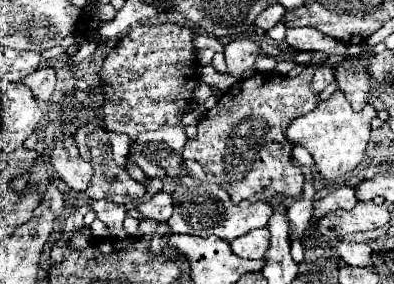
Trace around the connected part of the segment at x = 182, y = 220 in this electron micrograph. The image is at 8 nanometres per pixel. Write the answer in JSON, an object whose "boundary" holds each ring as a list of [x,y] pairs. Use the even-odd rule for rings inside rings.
{"boundary":[[[161,125],[157,131],[141,133],[129,147],[129,159],[137,163],[137,167],[149,177],[159,179],[163,183],[163,189],[173,197],[173,215],[167,219],[167,225],[173,233],[185,233],[185,235],[217,235],[223,241],[233,241],[235,237],[241,237],[253,229],[267,226],[271,217],[271,205],[265,201],[241,201],[239,205],[233,205],[229,201],[229,195],[215,183],[207,181],[207,175],[203,167],[197,161],[183,159],[183,145],[187,141],[185,125]]]}

